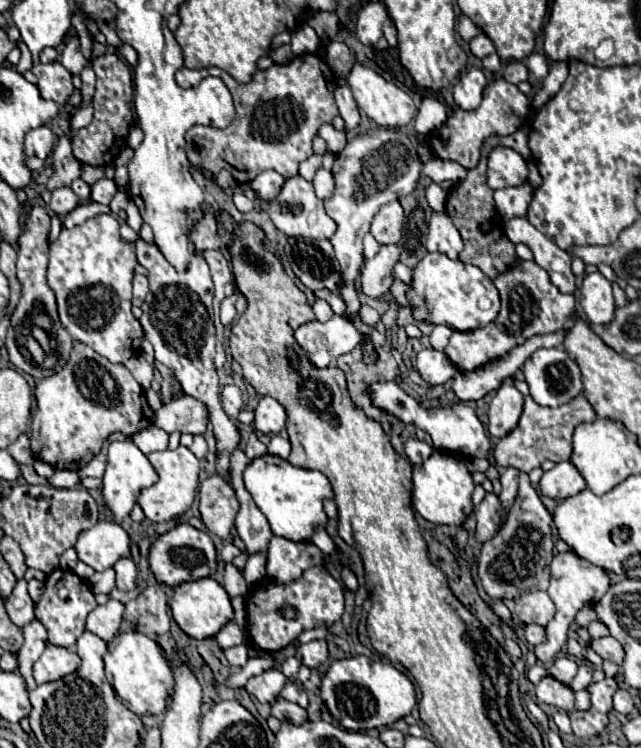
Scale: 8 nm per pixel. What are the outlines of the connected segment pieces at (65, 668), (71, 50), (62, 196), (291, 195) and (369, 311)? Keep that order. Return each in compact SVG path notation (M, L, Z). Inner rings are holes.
M47 644L41 658L33 664L33 678L37 684L59 680L79 668L81 660L75 652L67 648L59 648L53 644Z
M71 36L71 38L67 40L67 44L65 44L63 52L61 52L59 62L61 62L71 74L79 74L79 72L85 68L87 60L85 60L85 56L81 54L79 38L77 38L77 36Z
M55 188L49 206L51 206L51 210L53 210L55 214L65 216L65 214L69 214L77 204L79 204L79 198L77 198L77 194L75 194L71 188Z
M301 176L287 178L277 198L265 202L265 212L285 236L305 236L305 238L331 238L335 234L335 222L327 216L323 208L323 200L319 200L313 192L313 184L303 180Z
M361 306L359 314L361 314L361 320L363 320L367 326L371 326L371 328L381 320L381 316L377 314L377 310L373 310L373 308L369 308L369 306Z

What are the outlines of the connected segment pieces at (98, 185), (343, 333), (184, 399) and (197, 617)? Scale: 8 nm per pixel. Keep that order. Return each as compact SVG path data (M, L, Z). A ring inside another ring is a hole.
M101 178L91 186L91 200L99 202L99 204L109 204L111 198L115 196L115 192L117 192L115 182L109 178Z
M333 316L327 322L307 322L293 336L315 368L331 366L333 358L351 352L361 342L355 326L343 316Z
M181 396L155 412L153 424L165 432L179 430L183 434L205 434L209 420L209 410L201 400L191 396Z
M199 578L199 580L191 580L191 582L183 582L179 586L175 586L173 590L173 598L171 598L171 612L175 622L179 624L179 628L197 640L203 638L211 638L219 632L219 628L233 618L233 608L231 608L231 598L225 592L225 588L215 582L213 578Z

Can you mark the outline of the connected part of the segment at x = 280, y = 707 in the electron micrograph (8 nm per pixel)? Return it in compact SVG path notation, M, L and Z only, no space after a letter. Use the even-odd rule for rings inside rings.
M281 696L271 702L271 716L279 718L279 720L291 720L293 724L307 720L307 712L299 704L293 704Z

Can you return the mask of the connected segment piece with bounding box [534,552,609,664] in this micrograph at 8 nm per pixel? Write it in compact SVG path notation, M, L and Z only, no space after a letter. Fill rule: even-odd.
M575 552L555 554L555 558L551 562L551 586L549 586L547 594L555 602L557 614L545 626L547 628L547 644L535 646L534 653L537 656L537 660L541 660L543 664L549 664L555 658L555 654L562 650L567 643L569 624L573 622L573 618L579 612L579 608L583 604L587 604L587 602L599 600L599 596L603 596L603 592L607 592L607 588L609 588L609 578L607 578L603 568L599 568L599 566L587 562L587 560L581 560ZM595 592L597 592L597 596L595 596Z

